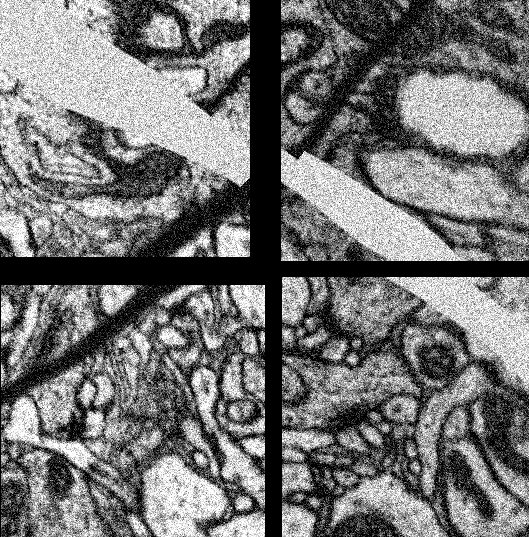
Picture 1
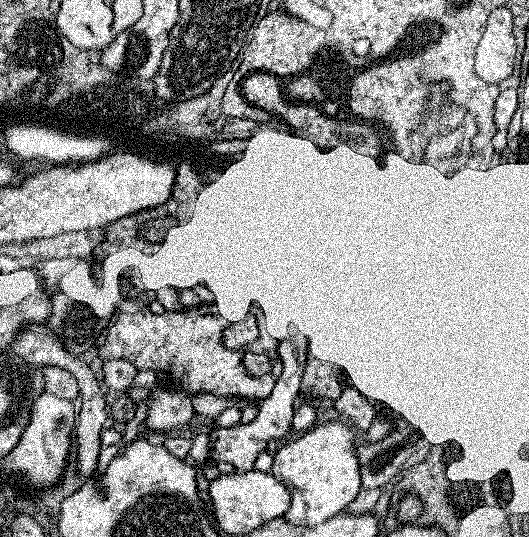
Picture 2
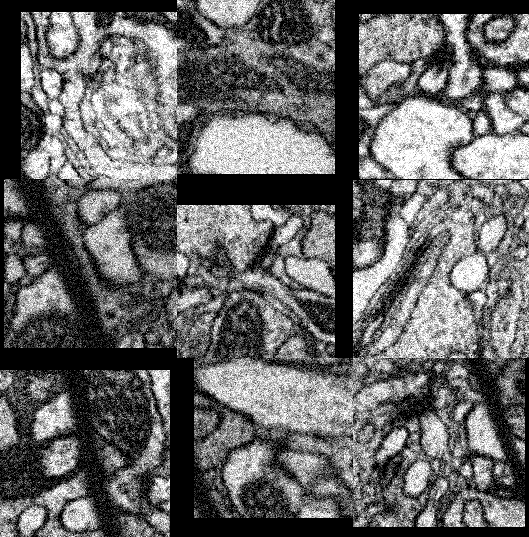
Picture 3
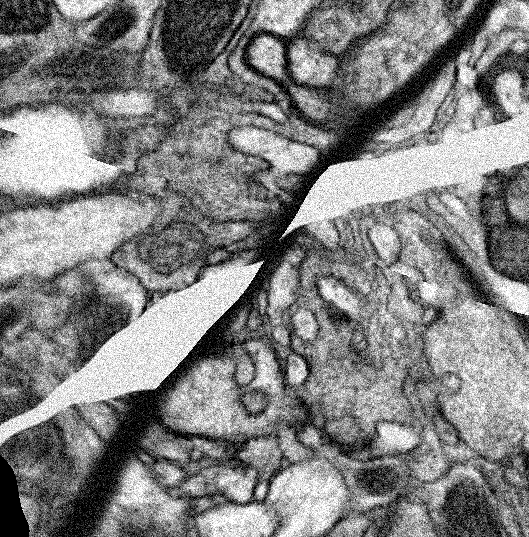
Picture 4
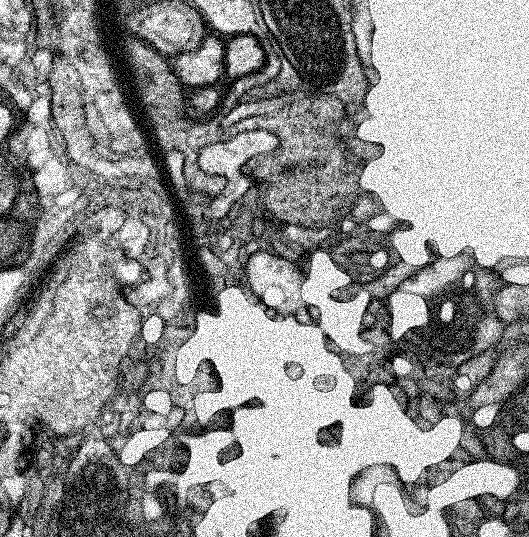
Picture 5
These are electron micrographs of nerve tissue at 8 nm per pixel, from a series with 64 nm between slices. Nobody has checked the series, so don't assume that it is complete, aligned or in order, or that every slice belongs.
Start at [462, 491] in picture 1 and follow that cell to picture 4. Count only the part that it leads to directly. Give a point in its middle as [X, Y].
[85, 449]

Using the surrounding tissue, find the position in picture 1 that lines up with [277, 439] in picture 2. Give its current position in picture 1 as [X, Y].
[229, 481]

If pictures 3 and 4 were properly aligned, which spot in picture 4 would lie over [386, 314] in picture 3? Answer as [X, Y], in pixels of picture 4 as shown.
[521, 336]

